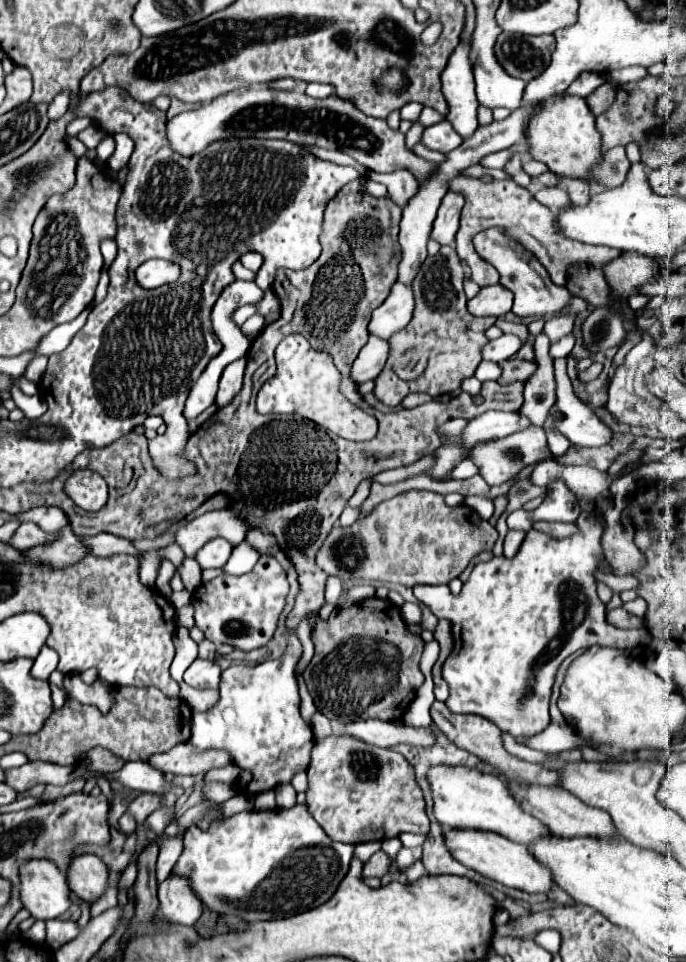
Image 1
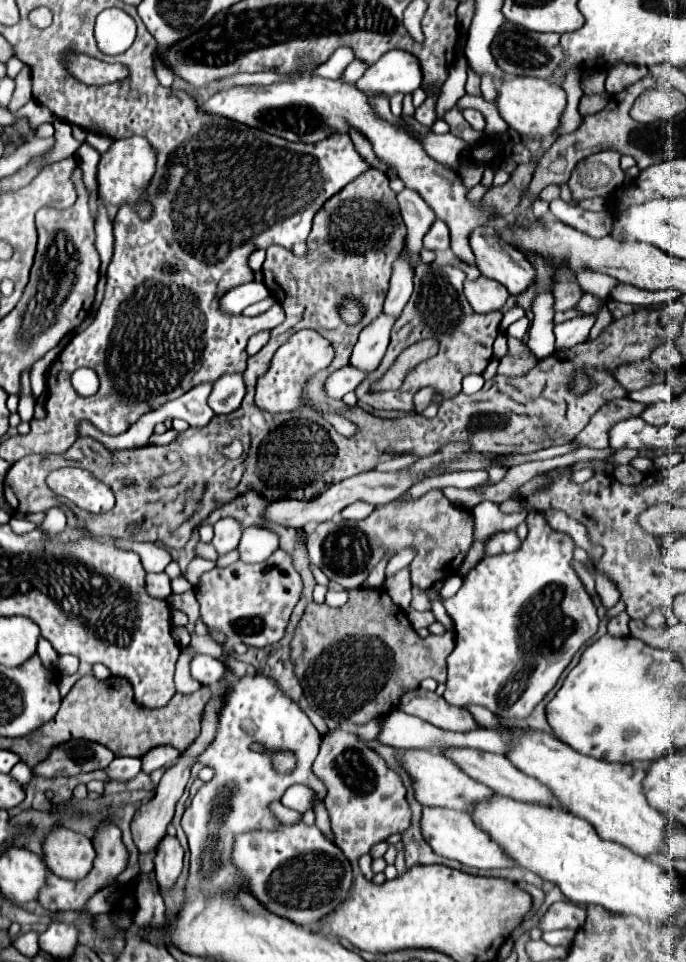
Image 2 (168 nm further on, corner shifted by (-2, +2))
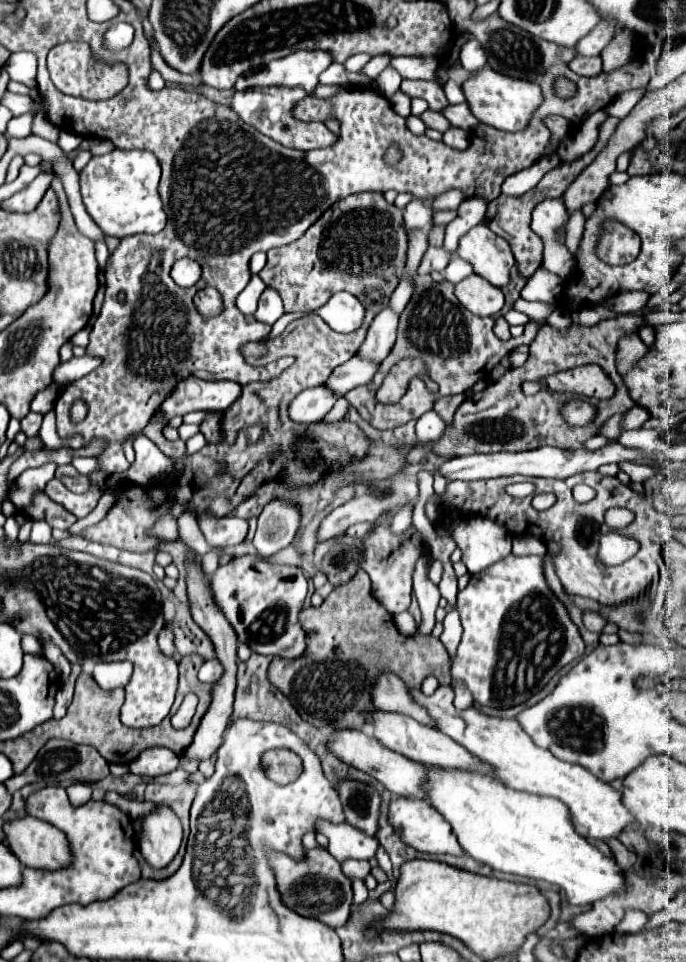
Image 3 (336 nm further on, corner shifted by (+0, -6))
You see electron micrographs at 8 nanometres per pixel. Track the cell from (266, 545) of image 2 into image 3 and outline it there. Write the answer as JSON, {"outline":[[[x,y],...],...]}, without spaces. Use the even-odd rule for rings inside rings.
{"outline":[[[272,500],[266,504],[258,518],[258,530],[254,534],[254,548],[262,558],[270,558],[284,550],[298,530],[298,508],[284,500]]]}

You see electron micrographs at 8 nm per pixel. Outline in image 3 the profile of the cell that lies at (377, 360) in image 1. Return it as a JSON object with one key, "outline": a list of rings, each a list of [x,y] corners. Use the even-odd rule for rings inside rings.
{"outline":[[[324,384],[304,390],[290,404],[290,418],[296,422],[306,422],[306,424],[318,422],[332,410],[336,400],[338,396]]]}

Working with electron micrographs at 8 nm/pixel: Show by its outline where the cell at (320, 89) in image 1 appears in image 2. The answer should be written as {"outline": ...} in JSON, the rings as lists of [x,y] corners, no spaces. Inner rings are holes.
{"outline":[[[354,60],[354,62],[346,68],[346,72],[344,72],[342,78],[344,78],[346,82],[352,82],[352,84],[354,84],[354,82],[366,72],[366,68],[368,68],[366,62],[362,62],[362,60]]]}

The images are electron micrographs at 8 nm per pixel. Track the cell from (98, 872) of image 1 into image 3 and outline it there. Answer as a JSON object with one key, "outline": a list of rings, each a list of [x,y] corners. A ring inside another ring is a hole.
{"outline":[[[24,816],[20,820],[14,820],[14,822],[6,824],[4,832],[6,832],[6,838],[8,838],[8,844],[10,844],[12,852],[28,868],[54,872],[54,870],[68,868],[74,860],[74,854],[72,854],[72,848],[70,848],[70,842],[68,842],[66,834],[60,832],[56,826],[52,826],[48,822],[42,822],[42,820],[32,818],[32,816]]]}

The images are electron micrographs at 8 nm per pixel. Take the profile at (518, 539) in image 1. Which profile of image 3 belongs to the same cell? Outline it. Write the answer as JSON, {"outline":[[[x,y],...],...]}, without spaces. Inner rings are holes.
{"outline":[[[470,516],[464,518],[454,530],[452,536],[462,548],[462,562],[470,574],[482,572],[498,560],[506,558],[512,550],[512,534],[498,522],[488,516]]]}

